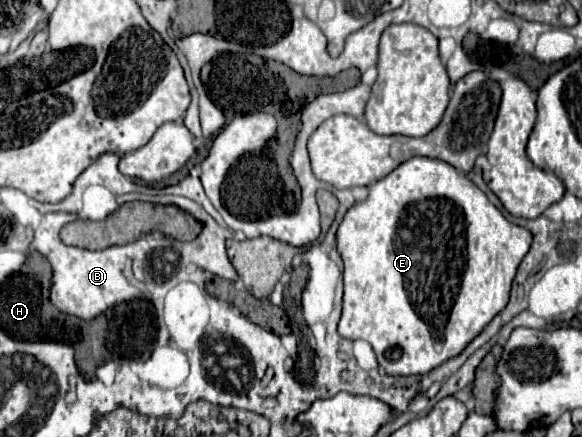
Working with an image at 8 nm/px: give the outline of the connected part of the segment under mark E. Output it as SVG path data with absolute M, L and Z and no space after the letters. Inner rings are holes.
M422 156L410 158L410 160L402 162L398 168L394 168L382 180L370 184L368 198L354 204L352 208L348 208L344 220L338 226L336 244L338 244L340 258L344 262L344 308L342 308L342 318L338 322L338 334L348 340L370 342L374 348L374 354L378 358L378 364L390 376L426 374L432 368L444 364L446 360L458 356L470 344L470 340L474 340L474 336L478 336L486 328L486 324L490 324L490 320L498 312L502 312L502 308L508 304L516 270L518 270L522 258L526 256L526 252L530 250L530 242L532 242L532 234L526 228L508 222L504 218L504 214L486 198L486 194L466 174L458 172L454 166L450 166L448 162L442 162L442 160L422 158Z

